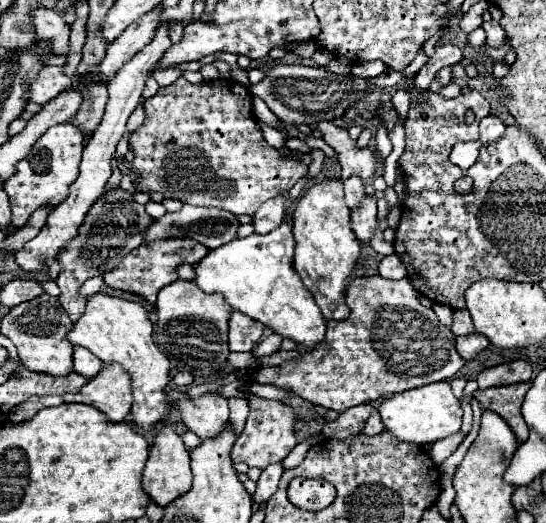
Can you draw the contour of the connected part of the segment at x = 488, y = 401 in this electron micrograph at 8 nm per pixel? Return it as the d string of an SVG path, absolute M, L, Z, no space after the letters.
M521 383L521 385L507 385L507 387L493 387L493 389L485 389L485 393L475 391L475 399L479 401L483 411L493 411L499 417L503 417L507 421L507 425L513 429L513 433L517 435L519 443L527 441L529 435L529 427L523 421L521 415L521 403L525 393L529 391L529 383Z

